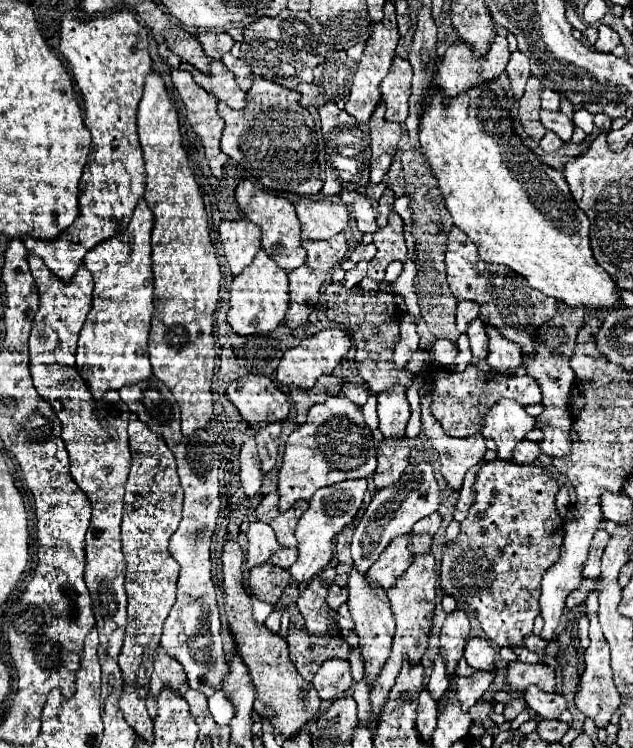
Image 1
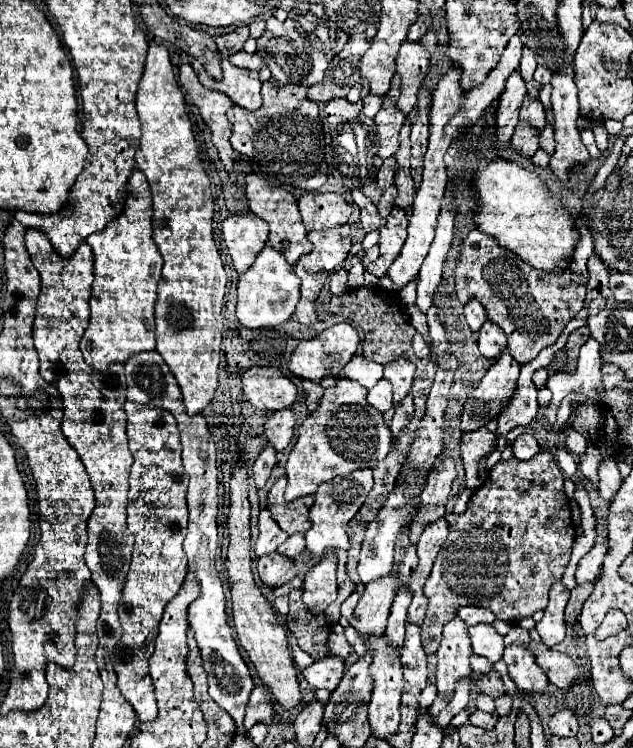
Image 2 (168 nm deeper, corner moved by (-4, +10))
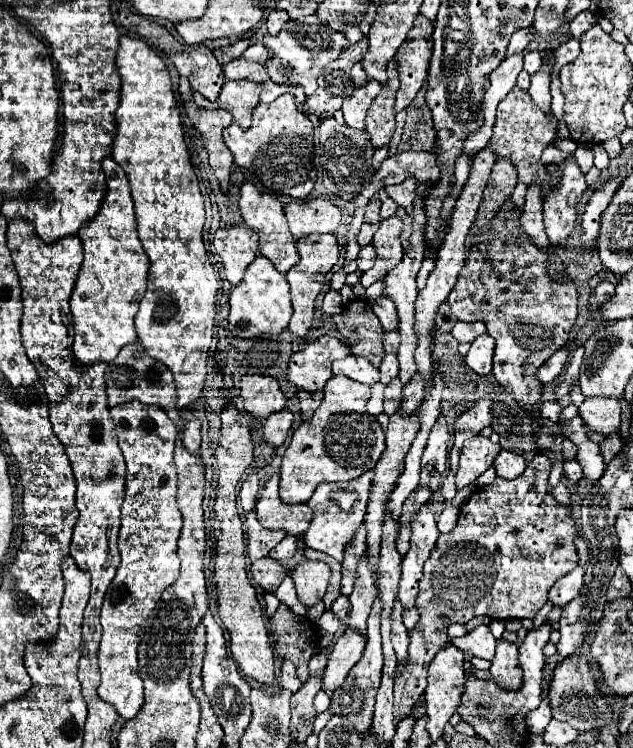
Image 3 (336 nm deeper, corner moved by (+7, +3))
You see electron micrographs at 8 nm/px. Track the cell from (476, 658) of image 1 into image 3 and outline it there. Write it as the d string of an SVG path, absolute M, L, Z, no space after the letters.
M480 625L474 631L470 631L470 633L466 633L462 637L456 637L451 642L456 647L460 647L462 651L468 651L474 657L488 659L488 661L492 661L494 647L496 647L496 639L494 639L494 635L492 635L492 631L490 631L488 625Z

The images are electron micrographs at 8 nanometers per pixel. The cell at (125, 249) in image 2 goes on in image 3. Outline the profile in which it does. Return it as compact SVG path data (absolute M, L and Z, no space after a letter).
M110 157L102 161L102 169L106 175L108 193L96 217L78 231L84 247L84 261L70 297L70 311L74 317L72 353L82 365L92 365L98 361L112 363L124 345L138 341L134 315L140 299L144 297L150 267L136 231L128 177L124 169Z

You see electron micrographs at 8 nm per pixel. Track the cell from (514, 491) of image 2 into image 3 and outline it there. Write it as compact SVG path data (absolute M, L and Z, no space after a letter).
M538 453L524 469L524 473L512 481L496 477L492 485L478 487L470 499L460 505L460 517L456 527L438 537L432 555L424 565L424 577L420 581L420 593L416 599L416 609L420 611L420 621L410 633L408 665L400 667L394 677L394 725L412 713L418 697L426 689L426 669L434 659L436 651L446 645L446 629L452 623L468 623L472 617L484 615L490 619L534 619L542 605L548 601L550 587L568 571L578 565L578 555L574 547L574 537L578 535L572 511L556 503L548 493L550 459Z

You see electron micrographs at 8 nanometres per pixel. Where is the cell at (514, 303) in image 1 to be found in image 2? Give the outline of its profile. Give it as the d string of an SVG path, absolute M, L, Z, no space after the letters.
M471 230L469 236L463 240L461 244L461 260L455 268L455 292L461 304L467 304L469 300L479 300L483 304L483 308L487 310L489 320L493 320L495 324L499 324L507 338L509 338L509 352L511 356L519 362L519 364L527 364L531 362L543 348L551 346L557 342L557 338L561 336L563 328L567 326L567 322L583 308L585 302L585 280L581 284L573 282L573 272L571 270L561 270L557 274L547 274L543 270L537 270L533 266L529 266L525 260L521 260L517 254L513 254L507 248L501 248L499 242L489 236L483 234L479 230Z

